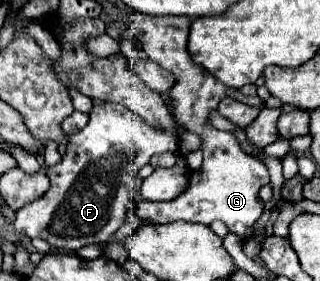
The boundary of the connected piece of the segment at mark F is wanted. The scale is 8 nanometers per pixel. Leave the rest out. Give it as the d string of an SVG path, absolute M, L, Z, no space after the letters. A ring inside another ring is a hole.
M120 103L96 105L90 111L88 125L70 135L68 151L62 161L46 169L50 179L46 195L16 213L16 233L34 239L42 237L44 231L44 241L52 245L54 253L72 253L84 245L108 241L108 237L124 223L126 215L136 207L136 173L140 167L144 167L152 155L176 151L178 143L174 135L148 127L136 111ZM112 157L126 157L126 165L122 169L110 169ZM98 171L104 175L96 175Z

